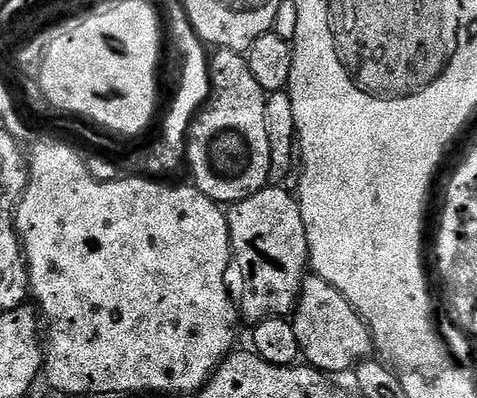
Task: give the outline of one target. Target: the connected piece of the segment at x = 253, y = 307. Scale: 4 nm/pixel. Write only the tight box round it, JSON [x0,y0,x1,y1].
[227,187,310,323]

